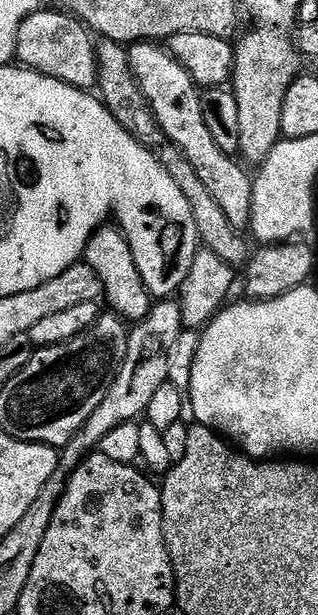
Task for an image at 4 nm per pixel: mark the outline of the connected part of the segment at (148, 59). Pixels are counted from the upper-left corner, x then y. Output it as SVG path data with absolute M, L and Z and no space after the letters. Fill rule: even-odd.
M138 42L132 43L127 48L132 74L135 75L140 90L142 90L150 104L152 112L159 123L160 130L177 147L182 149L185 158L197 170L198 177L204 182L206 189L209 190L209 194L213 196L213 200L217 202L218 206L221 206L221 211L225 214L225 218L229 218L229 222L233 222L235 228L240 230L246 229L251 222L251 207L253 206L252 177L249 175L249 172L247 176L246 170L242 168L244 165L232 153L221 150L221 146L217 146L217 142L213 142L213 134L209 134L209 126L205 126L205 114L201 114L201 89L199 85L187 73L185 66L179 63L166 47L158 48L158 46L160 45L155 42Z

